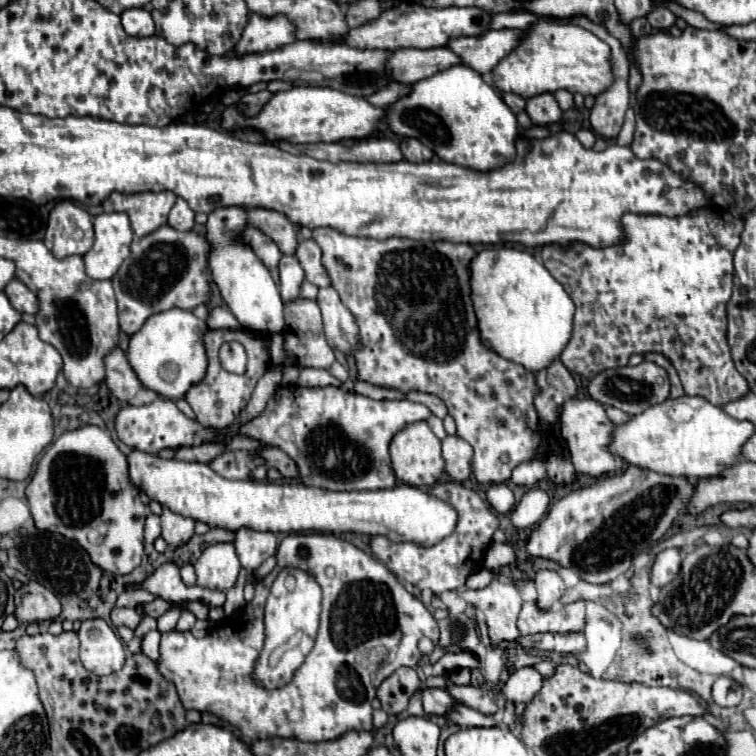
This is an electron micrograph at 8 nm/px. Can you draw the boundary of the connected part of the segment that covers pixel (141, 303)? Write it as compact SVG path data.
M167 224L143 238L135 238L131 242L129 258L125 258L111 278L119 304L121 332L133 336L151 314L169 308L193 310L199 304L207 304L211 298L211 272L207 264L209 252L211 244L205 234L197 234L193 230L179 232Z

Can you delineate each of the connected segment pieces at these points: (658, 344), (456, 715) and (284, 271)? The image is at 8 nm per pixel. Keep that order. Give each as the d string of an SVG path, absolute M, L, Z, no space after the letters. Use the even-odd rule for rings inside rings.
M705 208L677 218L625 214L623 228L625 242L611 248L595 250L583 244L551 244L541 248L545 268L577 306L573 338L559 360L573 374L591 380L603 370L625 366L631 354L659 352L671 360L685 394L689 396L703 396L705 400L723 406L749 394L749 384L737 372L727 344L727 302L731 300L735 276L733 254L741 242L743 220L733 218L721 208Z
M453 706L447 714L445 714L447 720L459 724L461 728L467 728L467 726L495 726L495 720L491 716L485 716L473 708L467 708L467 706Z
M283 256L279 262L281 274L281 296L283 300L291 300L299 296L299 286L305 280L305 272L295 256Z

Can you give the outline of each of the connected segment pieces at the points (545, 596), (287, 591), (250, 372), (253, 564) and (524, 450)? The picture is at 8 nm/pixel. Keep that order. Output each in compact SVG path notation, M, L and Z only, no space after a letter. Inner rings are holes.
M539 570L535 576L535 586L539 590L537 604L541 608L551 608L565 592L565 584L563 584L561 576L553 570Z
M285 568L275 578L265 604L265 644L253 668L253 680L263 688L279 688L291 682L293 672L311 652L319 628L321 588L309 574L295 568Z
M209 330L209 334L205 336L205 344L207 344L207 356L209 356L209 370L207 370L207 376L203 382L199 382L197 386L193 386L185 400L191 404L197 420L205 426L215 426L215 428L225 428L229 426L239 414L241 410L247 406L253 390L255 390L255 384L257 380L261 378L261 374L265 374L265 370L269 368L271 360L269 360L269 354L267 354L267 348L265 348L265 342L255 336L253 332L237 332L237 330ZM223 342L239 342L245 346L245 352L247 352L247 372L245 374L231 374L227 370L221 368L219 364L219 348Z
M239 528L235 532L235 548L241 566L257 570L269 556L277 552L277 538L273 532Z
M333 228L313 230L313 240L323 252L321 262L331 278L331 286L339 292L341 302L353 312L359 326L357 350L353 354L357 378L401 392L421 390L439 396L447 404L449 414L455 418L457 434L475 450L473 474L481 484L501 484L509 480L517 464L549 454L551 444L557 444L563 458L569 458L567 444L559 432L559 422L549 428L537 418L537 410L533 406L533 398L539 394L535 374L501 358L481 344L469 286L469 264L477 256L473 246L451 242L417 242L407 238L357 238L345 236Z

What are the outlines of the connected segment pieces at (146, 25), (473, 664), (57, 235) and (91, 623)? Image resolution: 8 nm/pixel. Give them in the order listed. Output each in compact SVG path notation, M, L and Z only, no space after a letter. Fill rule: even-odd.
M141 8L125 10L121 14L121 24L123 24L123 28L125 28L125 32L129 36L143 38L143 36L153 36L155 34L155 26L153 26L151 14L141 10Z
M445 652L443 658L433 664L433 674L445 676L455 668L479 668L479 660L471 652Z
M71 200L57 202L49 214L45 244L59 260L71 254L83 256L93 246L93 218Z
M85 620L77 634L81 640L81 662L89 672L103 676L121 670L125 646L105 620Z

